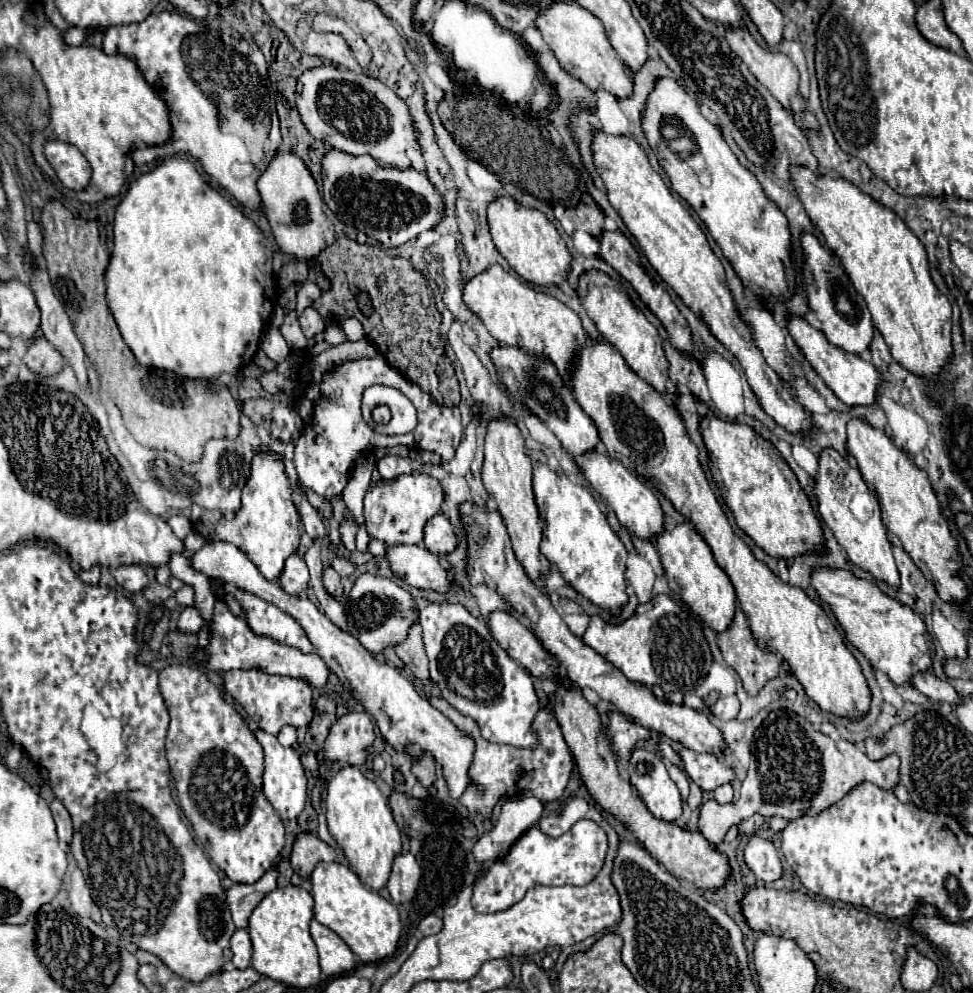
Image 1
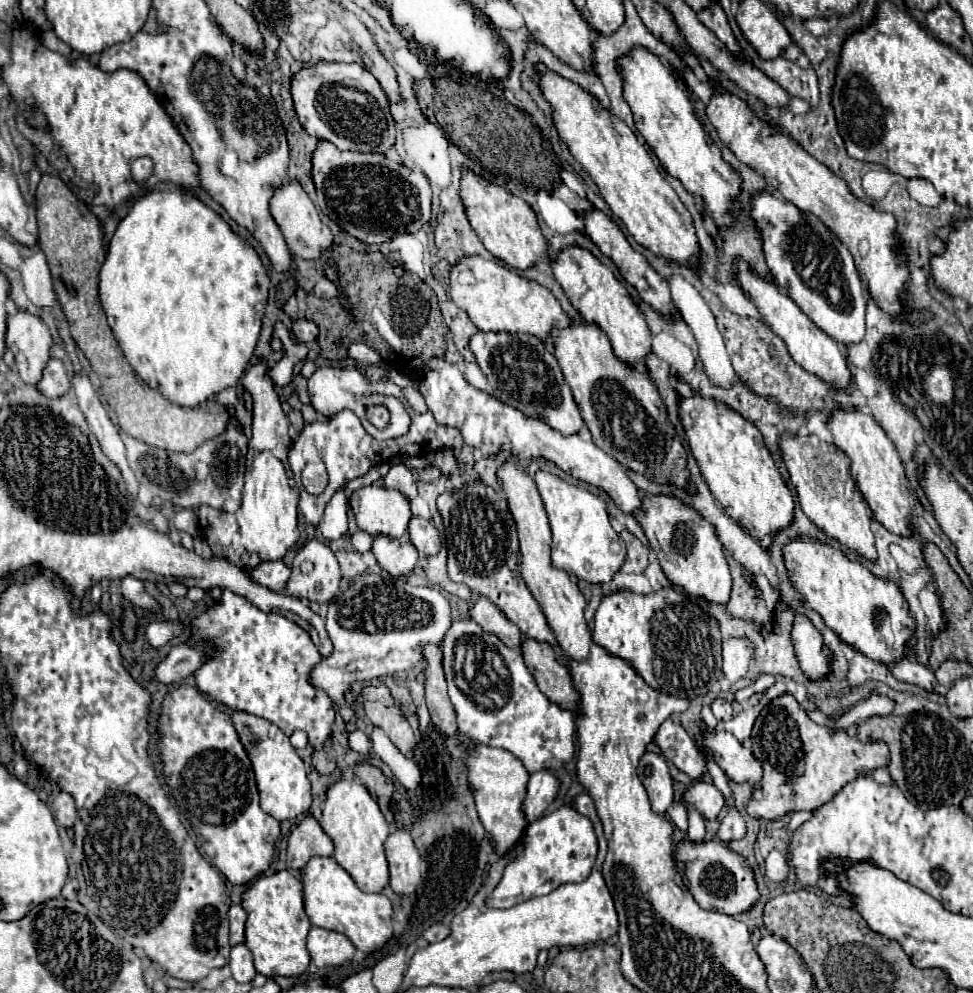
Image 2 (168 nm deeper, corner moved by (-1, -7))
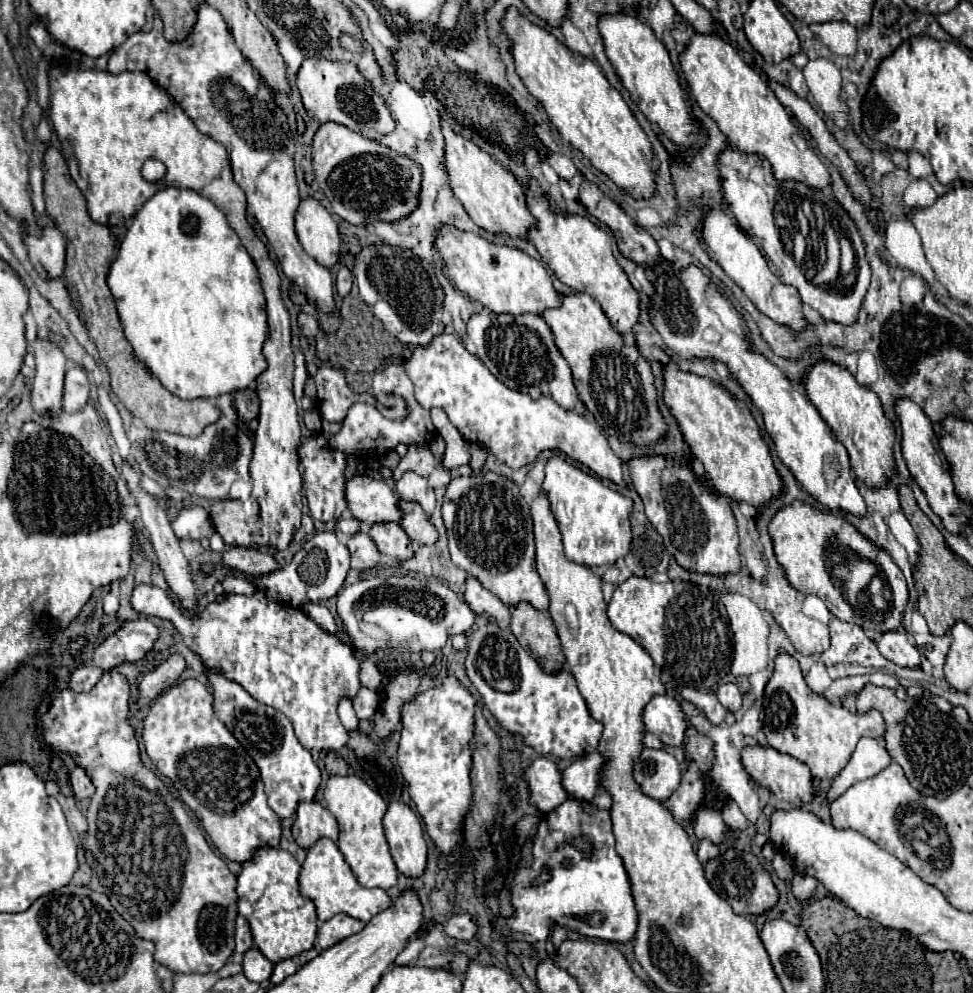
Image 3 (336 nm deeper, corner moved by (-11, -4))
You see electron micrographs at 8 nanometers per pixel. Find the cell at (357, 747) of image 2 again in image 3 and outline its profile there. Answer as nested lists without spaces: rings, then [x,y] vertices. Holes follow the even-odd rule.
[[[342,699],[342,703],[338,703],[338,717],[340,717],[342,725],[348,731],[358,729],[358,717],[356,717],[356,713],[352,709],[352,701],[350,699]]]

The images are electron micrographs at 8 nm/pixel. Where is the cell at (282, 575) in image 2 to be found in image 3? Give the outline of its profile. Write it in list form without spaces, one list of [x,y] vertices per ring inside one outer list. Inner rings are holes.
[[[230,547],[222,553],[222,565],[234,569],[238,573],[248,575],[264,575],[276,569],[276,561],[272,555],[258,553],[250,547]]]

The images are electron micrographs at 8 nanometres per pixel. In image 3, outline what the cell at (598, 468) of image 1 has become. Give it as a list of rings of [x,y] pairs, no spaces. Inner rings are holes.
[[[442,333],[434,337],[428,347],[418,347],[412,359],[404,363],[404,369],[414,383],[416,399],[424,409],[440,407],[468,443],[472,435],[476,443],[482,443],[498,461],[512,469],[534,463],[544,449],[558,449],[600,477],[618,485],[624,483],[622,461],[614,455],[596,423],[590,423],[574,409],[560,407],[546,395],[532,399],[522,391],[506,387],[476,355],[466,351],[456,335]]]

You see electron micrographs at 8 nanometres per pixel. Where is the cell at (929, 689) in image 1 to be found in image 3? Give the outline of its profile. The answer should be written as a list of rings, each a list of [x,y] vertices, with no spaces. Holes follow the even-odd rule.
[[[886,631],[876,641],[878,651],[892,663],[900,667],[918,667],[920,653],[914,641],[902,631]]]

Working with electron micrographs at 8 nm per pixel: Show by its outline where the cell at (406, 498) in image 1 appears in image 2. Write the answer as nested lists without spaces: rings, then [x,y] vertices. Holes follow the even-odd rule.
[[[372,484],[356,490],[350,498],[350,504],[360,530],[372,536],[384,534],[396,540],[408,536],[408,522],[414,514],[410,500],[398,490]]]

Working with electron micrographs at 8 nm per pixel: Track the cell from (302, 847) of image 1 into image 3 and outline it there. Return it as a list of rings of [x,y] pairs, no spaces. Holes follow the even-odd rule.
[[[302,801],[298,803],[298,809],[296,809],[296,821],[292,825],[292,835],[300,847],[308,849],[320,837],[328,837],[336,841],[338,823],[334,815],[326,807],[322,807],[318,801]]]

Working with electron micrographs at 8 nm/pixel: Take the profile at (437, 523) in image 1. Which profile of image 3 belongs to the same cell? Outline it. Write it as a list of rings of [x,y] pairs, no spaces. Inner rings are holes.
[[[400,499],[398,505],[400,505],[400,511],[404,511],[404,517],[400,519],[400,527],[404,527],[406,535],[418,545],[432,545],[438,539],[438,531],[430,523],[430,519],[422,511],[422,507],[418,507],[418,503],[410,503],[406,499]]]

